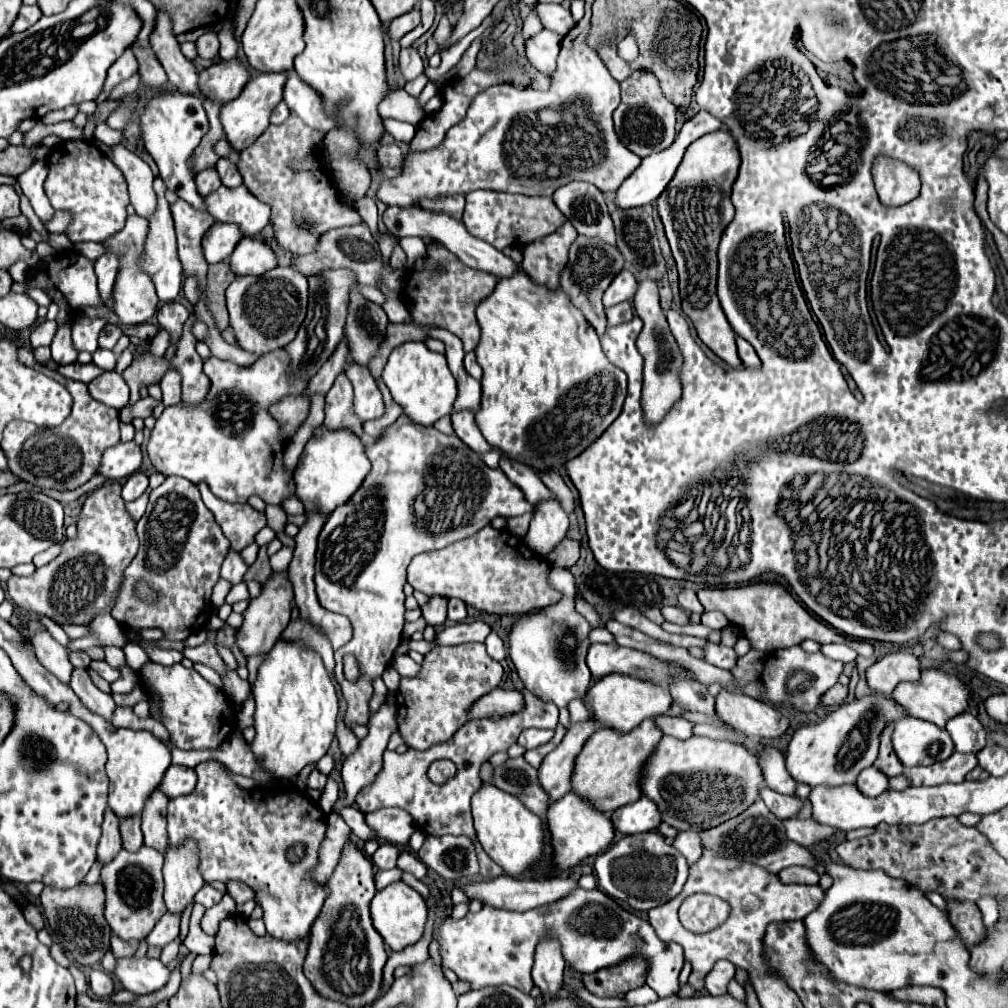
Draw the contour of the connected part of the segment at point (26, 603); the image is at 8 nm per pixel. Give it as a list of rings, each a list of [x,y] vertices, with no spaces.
[[[108,481],[96,489],[84,503],[78,537],[62,543],[62,553],[48,565],[36,569],[30,577],[12,575],[8,581],[8,595],[16,605],[36,615],[50,617],[58,625],[88,625],[96,615],[110,613],[120,589],[122,571],[138,551],[136,521],[126,511],[120,497],[122,485]]]

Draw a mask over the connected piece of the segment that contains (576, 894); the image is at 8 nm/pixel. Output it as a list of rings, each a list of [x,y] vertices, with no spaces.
[[[576,887],[566,897],[528,911],[510,911],[486,905],[478,913],[468,913],[460,921],[452,921],[448,917],[440,927],[440,953],[444,967],[452,969],[458,979],[468,981],[470,989],[510,985],[522,993],[530,993],[534,987],[530,971],[536,945],[544,937],[556,937],[562,945],[564,961],[580,973],[594,973],[638,953],[646,957],[650,965],[646,983],[658,993],[658,997],[676,995],[680,989],[678,975],[684,965],[682,945],[660,941],[648,921],[628,913],[598,889],[584,891]]]

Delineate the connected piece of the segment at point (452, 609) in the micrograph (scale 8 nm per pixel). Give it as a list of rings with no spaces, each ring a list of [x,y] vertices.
[[[450,599],[448,603],[448,619],[454,621],[454,623],[460,623],[466,619],[466,603],[460,601],[460,599]]]

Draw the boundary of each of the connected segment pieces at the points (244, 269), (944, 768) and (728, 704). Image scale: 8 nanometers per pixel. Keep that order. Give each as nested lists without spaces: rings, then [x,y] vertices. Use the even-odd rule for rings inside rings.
[[[242,237],[230,257],[230,269],[236,275],[262,275],[278,267],[278,255],[260,239]]]
[[[952,753],[950,759],[942,763],[934,763],[928,767],[910,767],[904,769],[904,777],[910,781],[912,787],[922,785],[942,785],[942,783],[962,783],[966,773],[970,773],[978,765],[976,755],[966,753]]]
[[[730,691],[718,693],[716,715],[736,731],[760,739],[780,737],[790,725],[790,719],[780,709]]]

